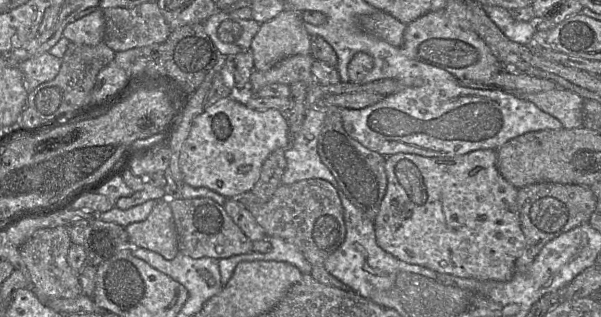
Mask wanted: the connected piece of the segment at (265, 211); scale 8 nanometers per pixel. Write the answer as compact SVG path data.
M311 178L311 179L296 182L296 183L291 184L291 185L282 184L278 187L276 192L272 196L272 198L267 202L260 201L252 191L245 192L245 193L241 194L241 195L239 195L235 198L230 198L230 199L236 199L240 203L242 203L245 206L245 208L248 209L251 212L251 214L253 215L253 217L255 218L257 223L261 227L264 228L264 230L266 231L266 233L269 237L279 237L279 238L282 238L289 243L294 244L302 252L302 254L304 255L306 260L311 264L312 270L310 272L310 275L316 281L318 281L319 283L322 283L326 286L335 287L335 288L345 290L345 291L352 291L347 285L345 285L339 279L332 276L328 271L326 271L325 266L324 266L325 260L343 244L343 242L345 241L345 238L346 238L346 226L345 226L345 221L344 221L344 209L343 209L343 206L342 206L338 191L336 190L336 188L331 183L329 183L328 181L323 180L323 179Z

